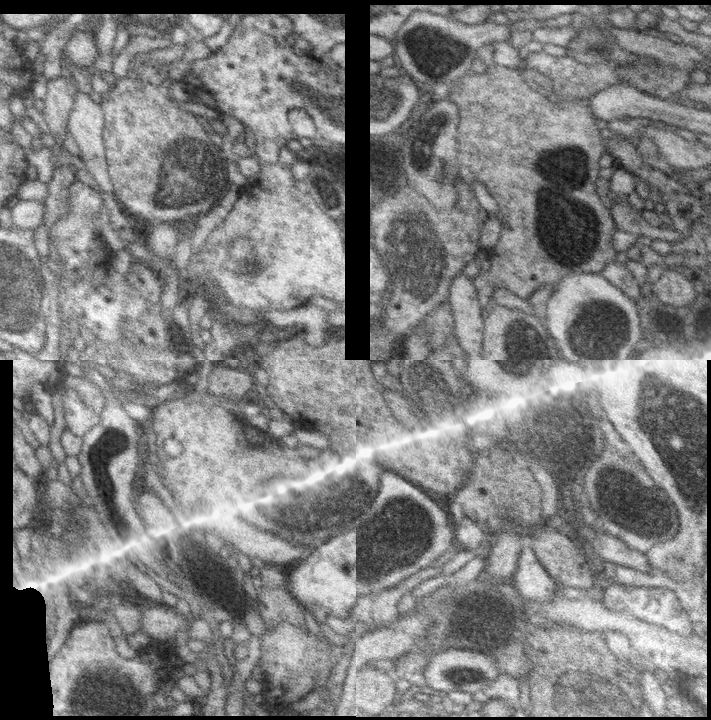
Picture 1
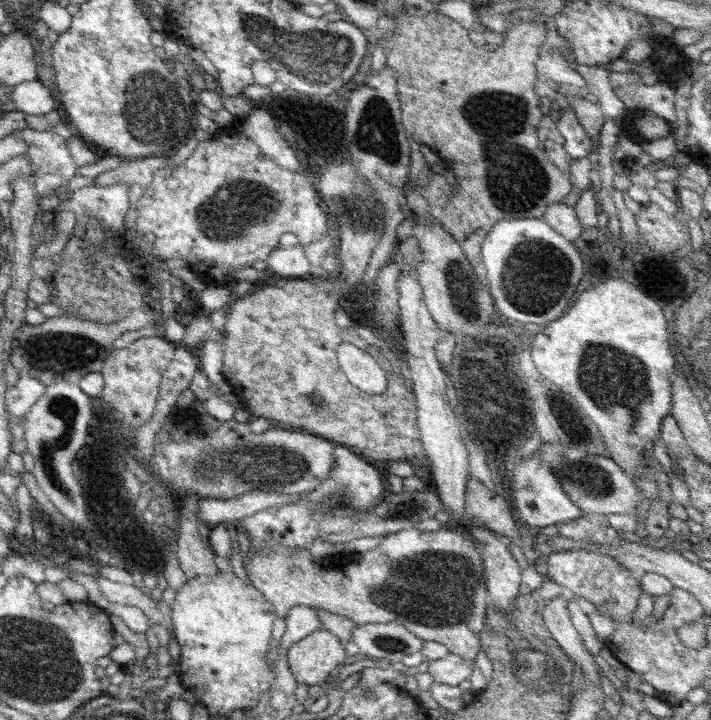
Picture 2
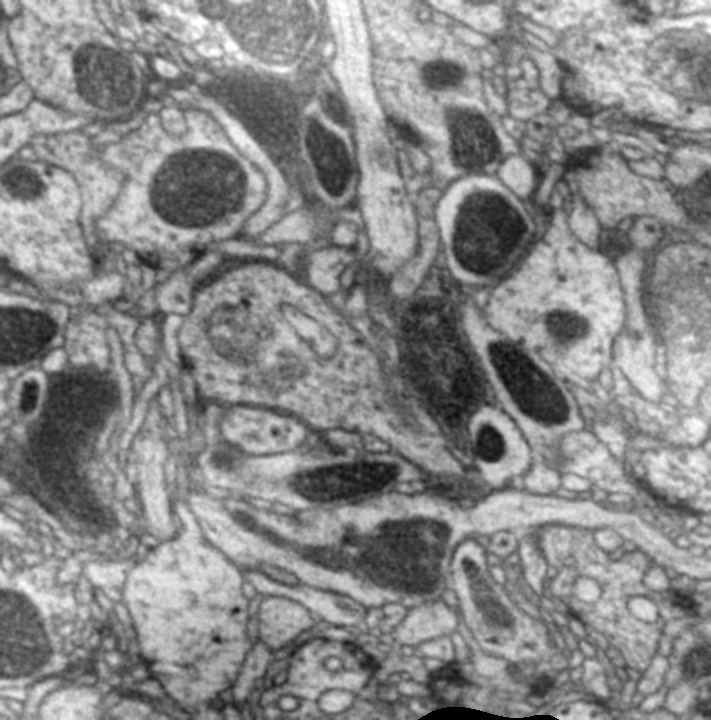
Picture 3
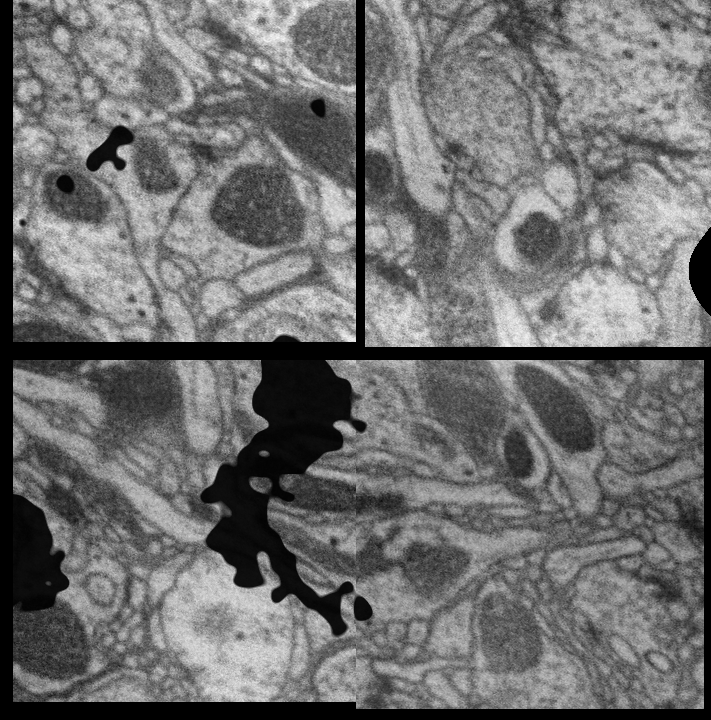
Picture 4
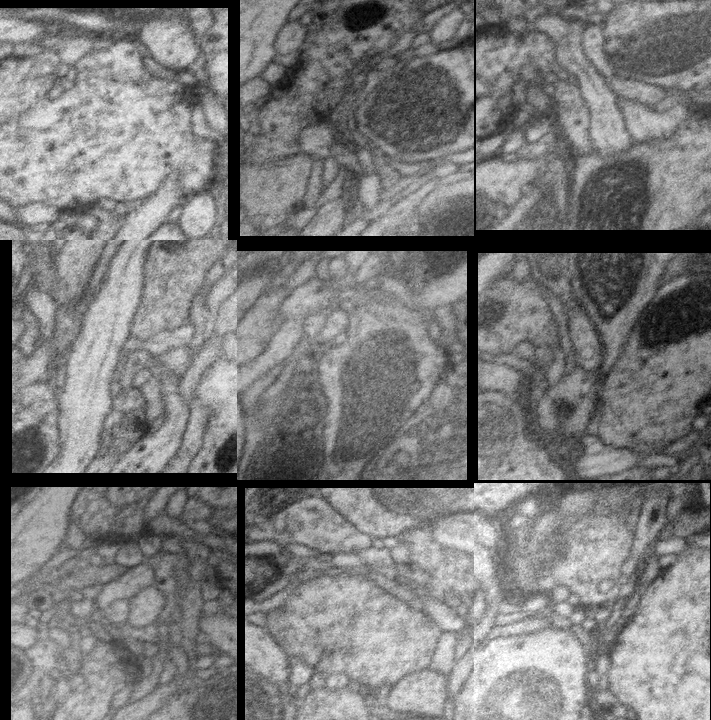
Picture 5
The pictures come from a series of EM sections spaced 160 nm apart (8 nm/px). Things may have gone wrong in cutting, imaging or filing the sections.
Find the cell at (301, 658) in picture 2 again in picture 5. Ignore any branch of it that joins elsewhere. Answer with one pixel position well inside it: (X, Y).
(426, 692)

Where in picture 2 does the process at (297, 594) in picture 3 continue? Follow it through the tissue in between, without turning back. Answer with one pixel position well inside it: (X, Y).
(387, 643)

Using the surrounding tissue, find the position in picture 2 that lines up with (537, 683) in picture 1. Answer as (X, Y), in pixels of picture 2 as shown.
(484, 649)

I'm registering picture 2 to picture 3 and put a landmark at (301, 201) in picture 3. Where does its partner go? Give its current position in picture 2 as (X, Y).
(344, 233)

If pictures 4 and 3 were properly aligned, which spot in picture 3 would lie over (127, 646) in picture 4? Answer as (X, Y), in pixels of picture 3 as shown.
(81, 638)

